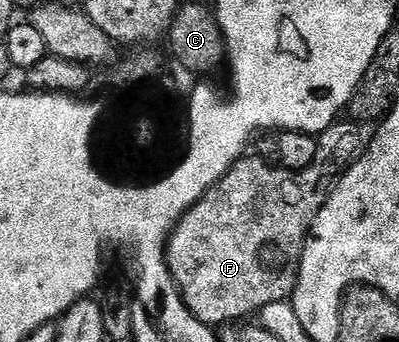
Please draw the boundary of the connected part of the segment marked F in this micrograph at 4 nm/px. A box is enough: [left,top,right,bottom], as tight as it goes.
[167,122,368,326]

